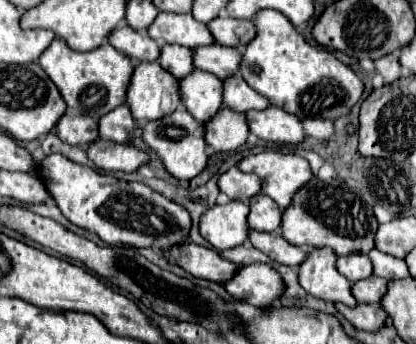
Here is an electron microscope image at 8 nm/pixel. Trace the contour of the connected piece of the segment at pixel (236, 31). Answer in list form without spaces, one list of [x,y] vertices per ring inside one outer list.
[[[217,16],[217,20],[211,20],[207,26],[215,42],[223,46],[239,46],[239,44],[245,46],[255,36],[255,28],[251,20],[235,20],[227,16]]]

